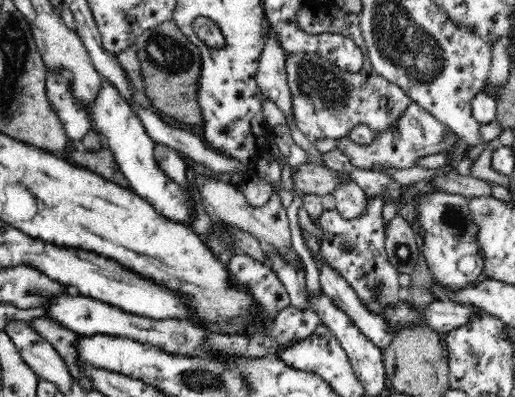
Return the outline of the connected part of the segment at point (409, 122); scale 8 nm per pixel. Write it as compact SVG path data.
M411 102L403 115L397 119L397 135L391 133L391 129L383 131L376 141L368 146L359 145L347 136L337 140L338 150L346 155L350 162L359 169L371 170L373 165L384 165L395 167L395 169L409 169L417 166L417 159L427 157L431 154L452 152L455 146L463 148L463 157L449 161L447 165L452 166L455 171L464 176L471 176L471 167L474 163L468 156L469 145L460 140L460 137L445 124L442 124L435 116L423 109L419 104Z

